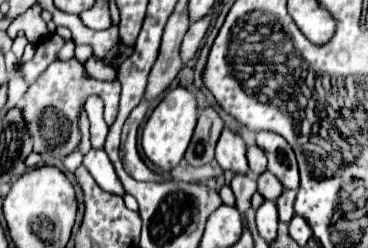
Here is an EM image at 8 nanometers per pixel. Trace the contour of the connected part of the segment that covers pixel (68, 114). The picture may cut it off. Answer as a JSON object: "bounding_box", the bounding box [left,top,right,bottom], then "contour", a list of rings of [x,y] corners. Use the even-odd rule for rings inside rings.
{"bounding_box":[24,59,120,159],"contour":[[[76,59],[68,61],[54,61],[44,75],[32,83],[24,95],[24,115],[26,125],[30,125],[30,133],[34,133],[34,151],[52,157],[52,159],[64,159],[70,155],[78,143],[80,143],[80,131],[78,131],[78,111],[84,105],[84,99],[94,93],[99,94],[106,107],[106,123],[112,125],[118,113],[120,101],[120,83],[118,81],[99,81],[84,75],[82,65]]]}

